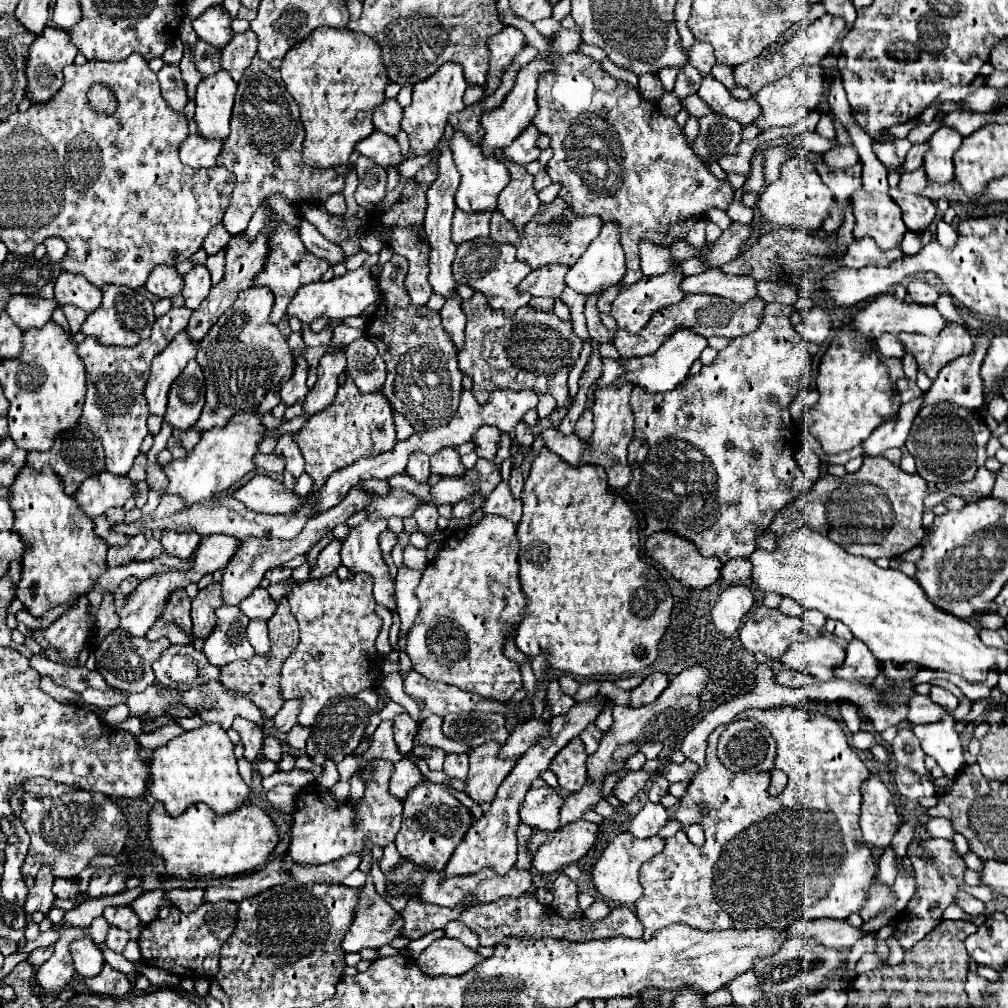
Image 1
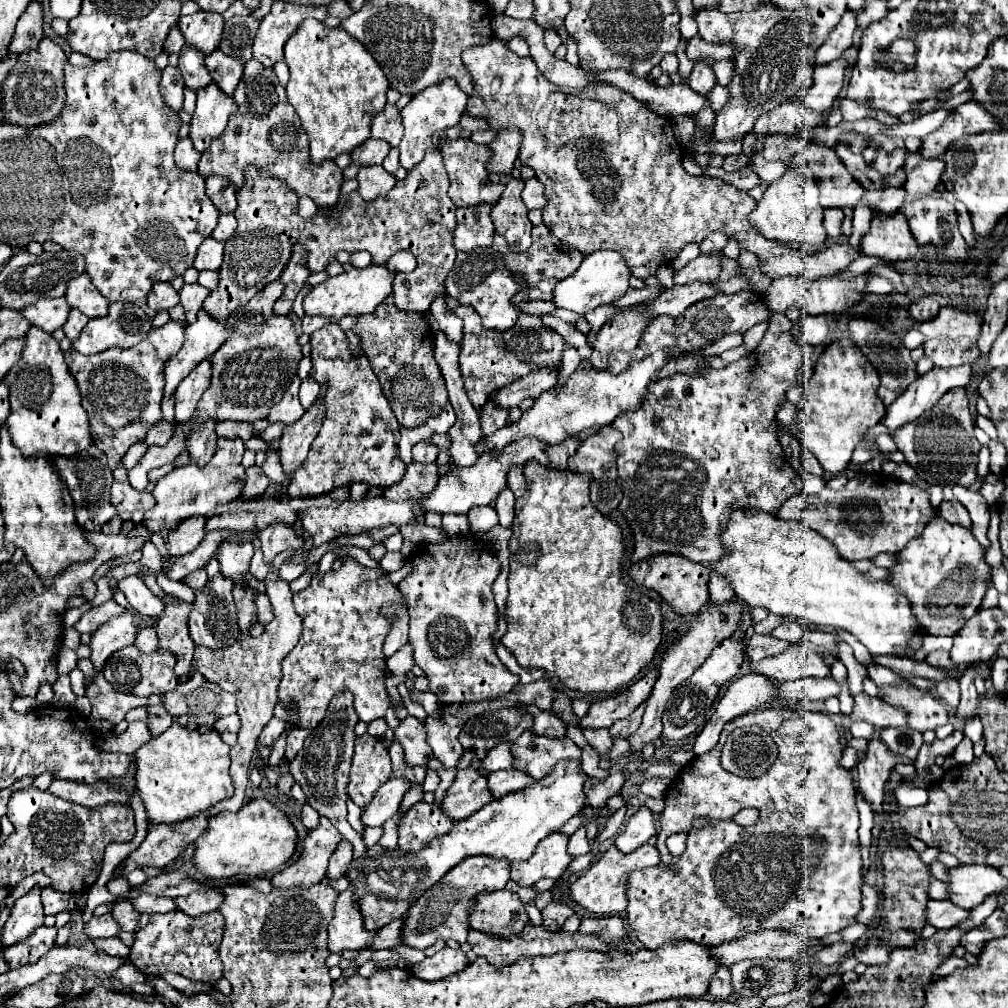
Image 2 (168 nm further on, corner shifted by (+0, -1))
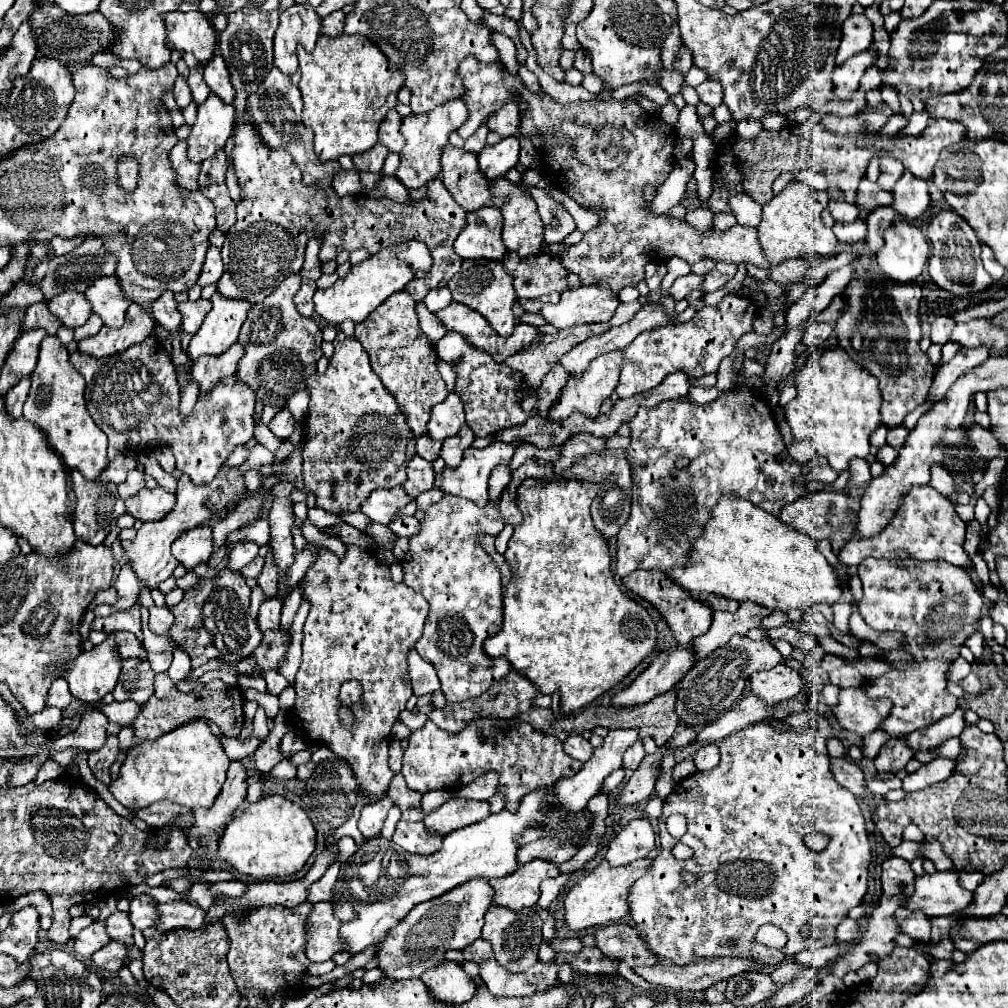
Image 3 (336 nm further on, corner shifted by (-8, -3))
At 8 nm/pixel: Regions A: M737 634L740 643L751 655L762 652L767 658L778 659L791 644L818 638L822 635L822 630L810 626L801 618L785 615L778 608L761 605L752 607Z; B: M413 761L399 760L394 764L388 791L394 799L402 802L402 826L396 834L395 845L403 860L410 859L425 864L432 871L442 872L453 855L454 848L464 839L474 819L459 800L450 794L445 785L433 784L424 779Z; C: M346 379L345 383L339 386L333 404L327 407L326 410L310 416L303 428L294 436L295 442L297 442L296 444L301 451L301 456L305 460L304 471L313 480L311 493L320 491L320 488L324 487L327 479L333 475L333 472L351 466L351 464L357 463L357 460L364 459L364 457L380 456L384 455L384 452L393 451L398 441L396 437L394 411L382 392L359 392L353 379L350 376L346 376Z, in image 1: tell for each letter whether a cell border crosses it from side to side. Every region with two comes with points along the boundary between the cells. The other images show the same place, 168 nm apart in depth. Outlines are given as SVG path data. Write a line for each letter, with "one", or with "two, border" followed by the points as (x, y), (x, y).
A: one
B: two, border (423, 778), (404, 797), (402, 802)
C: one

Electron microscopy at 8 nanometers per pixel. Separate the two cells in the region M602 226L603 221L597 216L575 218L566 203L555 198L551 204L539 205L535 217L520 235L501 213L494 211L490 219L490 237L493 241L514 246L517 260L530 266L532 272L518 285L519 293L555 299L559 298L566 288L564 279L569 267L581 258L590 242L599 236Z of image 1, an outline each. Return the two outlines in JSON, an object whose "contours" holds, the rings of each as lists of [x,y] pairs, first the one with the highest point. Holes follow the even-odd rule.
{"contours":[[[[555,198],[551,204],[539,205],[535,217],[520,235],[501,213],[494,211],[490,219],[490,237],[493,241],[514,246],[517,260],[529,265],[531,270],[553,264],[570,267],[581,258],[590,242],[599,236],[602,226],[603,221],[597,216],[575,218],[570,208],[566,207],[566,203],[562,199]]],[[[553,264],[532,272],[518,285],[519,293],[529,293],[532,297],[559,298],[566,288],[565,274],[569,267]]]]}

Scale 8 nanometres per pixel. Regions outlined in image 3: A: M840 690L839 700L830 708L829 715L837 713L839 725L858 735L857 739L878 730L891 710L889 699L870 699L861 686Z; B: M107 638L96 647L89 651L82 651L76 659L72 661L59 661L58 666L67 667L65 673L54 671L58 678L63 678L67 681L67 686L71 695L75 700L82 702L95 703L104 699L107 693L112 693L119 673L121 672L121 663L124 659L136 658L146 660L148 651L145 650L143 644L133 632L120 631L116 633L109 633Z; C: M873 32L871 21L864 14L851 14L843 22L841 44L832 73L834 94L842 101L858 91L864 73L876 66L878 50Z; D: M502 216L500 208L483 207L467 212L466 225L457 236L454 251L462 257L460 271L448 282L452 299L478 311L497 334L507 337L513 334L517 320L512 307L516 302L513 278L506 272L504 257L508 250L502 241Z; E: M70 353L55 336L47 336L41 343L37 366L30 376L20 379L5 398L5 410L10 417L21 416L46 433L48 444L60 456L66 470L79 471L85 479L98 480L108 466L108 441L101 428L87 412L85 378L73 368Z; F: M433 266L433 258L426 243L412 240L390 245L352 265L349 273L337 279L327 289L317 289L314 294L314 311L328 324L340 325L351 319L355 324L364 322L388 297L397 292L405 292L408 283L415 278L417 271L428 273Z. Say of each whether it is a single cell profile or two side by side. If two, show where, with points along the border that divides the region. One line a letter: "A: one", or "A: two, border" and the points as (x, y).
A: one
B: two, border (114, 633), (113, 638), (116, 651), (121, 660)
C: two, border (874, 44), (855, 54), (836, 65)
D: two, border (463, 260), (486, 258), (502, 262)
E: two, border (30, 375), (31, 383), (22, 405), (22, 416)
F: one

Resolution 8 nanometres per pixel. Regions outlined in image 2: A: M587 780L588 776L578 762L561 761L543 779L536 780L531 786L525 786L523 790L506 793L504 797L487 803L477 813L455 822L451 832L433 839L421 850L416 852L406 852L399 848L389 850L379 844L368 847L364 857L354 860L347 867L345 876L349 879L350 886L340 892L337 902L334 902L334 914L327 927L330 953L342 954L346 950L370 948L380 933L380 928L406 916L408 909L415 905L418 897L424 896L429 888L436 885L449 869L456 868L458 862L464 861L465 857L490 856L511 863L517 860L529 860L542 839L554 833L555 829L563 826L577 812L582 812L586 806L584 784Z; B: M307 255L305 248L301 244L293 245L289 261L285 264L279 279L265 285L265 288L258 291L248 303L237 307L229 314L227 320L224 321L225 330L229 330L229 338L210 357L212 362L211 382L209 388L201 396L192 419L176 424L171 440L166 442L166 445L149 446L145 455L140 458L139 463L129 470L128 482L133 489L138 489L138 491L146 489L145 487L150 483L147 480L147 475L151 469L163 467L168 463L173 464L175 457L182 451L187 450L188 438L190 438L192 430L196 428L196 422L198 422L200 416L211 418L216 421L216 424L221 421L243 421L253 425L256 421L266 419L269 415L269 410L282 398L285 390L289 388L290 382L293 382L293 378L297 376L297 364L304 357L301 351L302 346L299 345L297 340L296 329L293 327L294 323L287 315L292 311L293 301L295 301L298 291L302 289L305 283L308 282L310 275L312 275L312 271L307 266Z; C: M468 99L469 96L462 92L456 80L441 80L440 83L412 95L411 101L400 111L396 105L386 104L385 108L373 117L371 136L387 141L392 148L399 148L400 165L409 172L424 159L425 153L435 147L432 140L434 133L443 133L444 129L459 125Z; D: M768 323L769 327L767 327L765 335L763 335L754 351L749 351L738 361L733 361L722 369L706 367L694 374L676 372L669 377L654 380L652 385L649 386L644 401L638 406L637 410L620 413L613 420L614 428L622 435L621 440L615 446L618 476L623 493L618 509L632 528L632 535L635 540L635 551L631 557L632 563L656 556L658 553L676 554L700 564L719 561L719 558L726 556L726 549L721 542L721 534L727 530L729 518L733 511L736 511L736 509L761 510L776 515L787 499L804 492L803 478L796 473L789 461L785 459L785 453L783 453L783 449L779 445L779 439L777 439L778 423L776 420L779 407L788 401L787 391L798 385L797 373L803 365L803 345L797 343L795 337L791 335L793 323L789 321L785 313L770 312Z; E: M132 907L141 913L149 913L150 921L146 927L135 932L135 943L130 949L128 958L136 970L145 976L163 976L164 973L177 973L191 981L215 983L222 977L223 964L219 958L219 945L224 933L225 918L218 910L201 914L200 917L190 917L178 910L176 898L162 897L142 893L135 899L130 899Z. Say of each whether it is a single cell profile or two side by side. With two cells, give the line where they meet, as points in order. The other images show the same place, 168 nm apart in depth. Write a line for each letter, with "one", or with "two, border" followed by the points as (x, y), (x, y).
A: two, border (350, 886), (353, 887), (353, 897), (357, 901), (364, 926), (370, 930), (379, 929)
B: two, border (277, 280), (283, 286), (283, 291), (273, 303), (272, 309), (277, 314), (286, 316)
C: two, border (400, 111), (403, 135), (398, 144), (399, 147)
D: one
E: two, border (177, 910), (163, 913), (150, 914)

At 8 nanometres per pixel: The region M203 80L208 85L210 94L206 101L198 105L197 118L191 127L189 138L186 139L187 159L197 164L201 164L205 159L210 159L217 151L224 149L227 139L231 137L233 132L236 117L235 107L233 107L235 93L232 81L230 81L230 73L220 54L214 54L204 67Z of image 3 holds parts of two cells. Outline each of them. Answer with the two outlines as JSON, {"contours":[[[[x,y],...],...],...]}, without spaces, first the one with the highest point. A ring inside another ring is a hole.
{"contours":[[[[214,54],[204,67],[203,80],[208,85],[210,94],[217,95],[226,105],[233,104],[235,93],[230,81],[230,73],[220,54]]],[[[209,94],[206,101],[198,105],[197,118],[186,139],[187,159],[201,164],[224,149],[234,128],[235,107],[226,105],[215,94]]]]}

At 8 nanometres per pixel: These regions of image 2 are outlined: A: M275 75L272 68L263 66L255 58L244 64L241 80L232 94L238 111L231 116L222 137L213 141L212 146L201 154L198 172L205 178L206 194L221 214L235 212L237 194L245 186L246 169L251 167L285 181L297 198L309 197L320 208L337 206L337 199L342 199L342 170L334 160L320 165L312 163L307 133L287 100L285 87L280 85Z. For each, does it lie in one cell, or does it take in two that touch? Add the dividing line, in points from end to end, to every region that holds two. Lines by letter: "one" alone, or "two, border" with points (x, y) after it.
A: two, border (205, 178), (213, 173), (224, 176), (232, 184), (236, 194)

